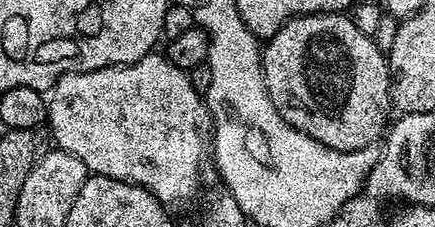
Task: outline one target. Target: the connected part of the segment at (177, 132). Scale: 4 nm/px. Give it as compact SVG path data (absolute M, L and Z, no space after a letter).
M152 53L141 57L135 63L125 63L117 67L102 67L96 71L73 71L69 75L61 75L58 79L55 80L55 86L50 88L49 91L49 131L53 136L54 142L55 139L57 142L58 150L68 151L73 157L77 157L81 160L87 167L88 172L94 173L96 175L104 175L105 177L113 177L114 179L120 179L126 183L136 183L139 187L145 188L146 191L152 191L154 195L159 198L159 202L164 205L172 205L171 203L183 203L186 199L191 199L199 191L199 170L203 167L203 154L208 154L209 151L209 112L205 106L204 100L201 98L201 95L194 91L192 85L190 84L190 77L188 72L182 67L173 65L169 62L166 57L166 54L163 53Z

